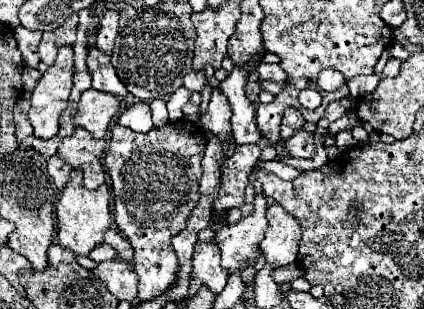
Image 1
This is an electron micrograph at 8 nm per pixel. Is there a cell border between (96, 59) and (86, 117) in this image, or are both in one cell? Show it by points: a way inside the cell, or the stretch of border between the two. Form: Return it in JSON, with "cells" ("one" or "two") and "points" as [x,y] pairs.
{"cells":"two","points":[[92,87],[95,90],[100,90],[101,92],[107,94],[114,94],[115,96],[124,97]]}

